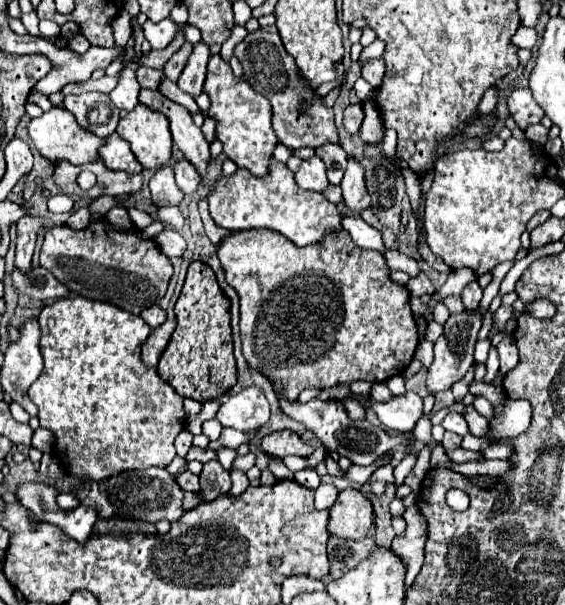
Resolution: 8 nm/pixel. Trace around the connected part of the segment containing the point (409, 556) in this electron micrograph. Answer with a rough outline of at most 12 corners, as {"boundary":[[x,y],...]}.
{"boundary":[[415,505],[403,513],[407,531],[393,551],[407,563],[408,589],[421,569],[427,523]]}

